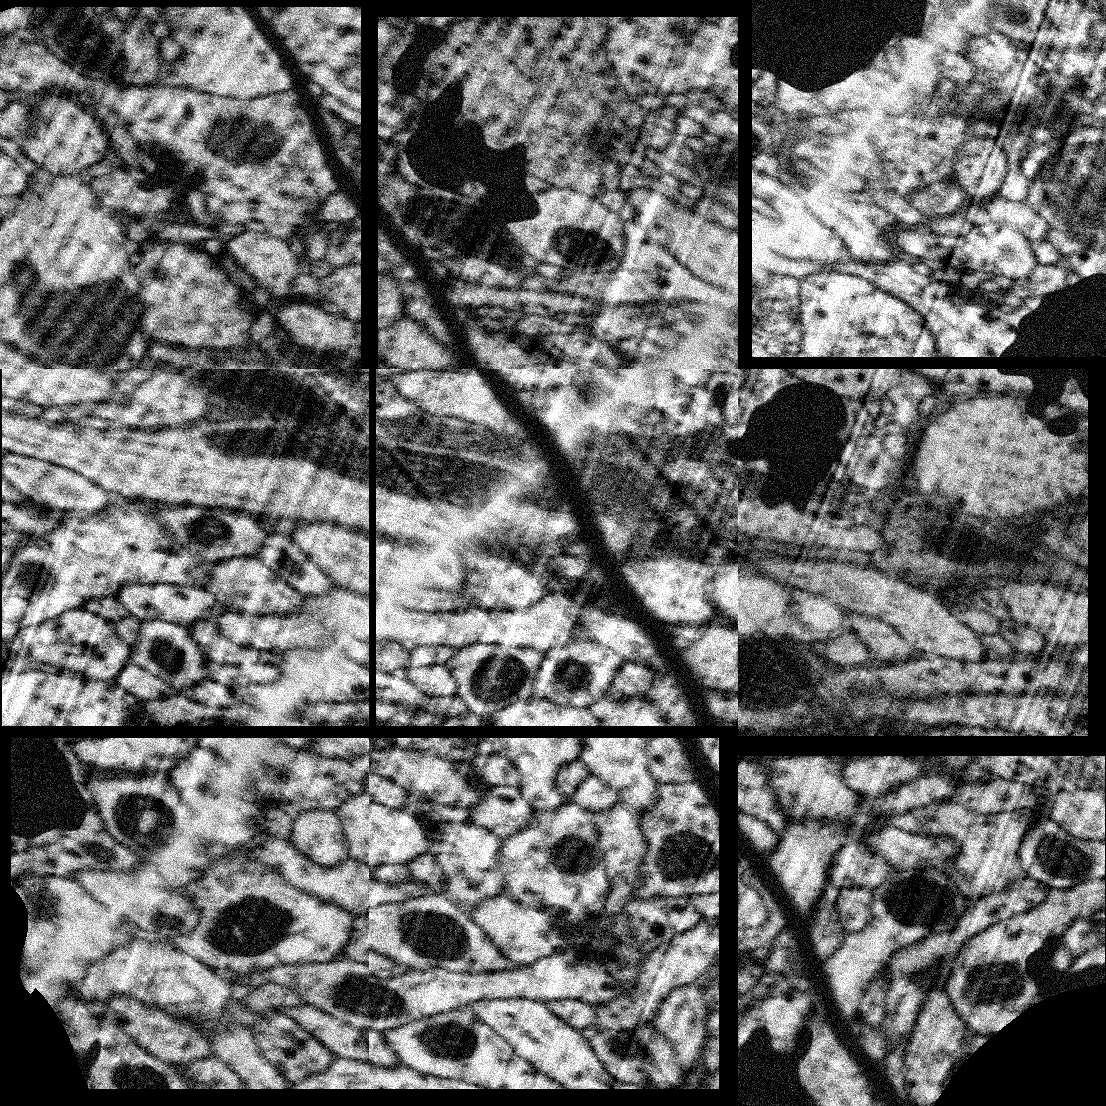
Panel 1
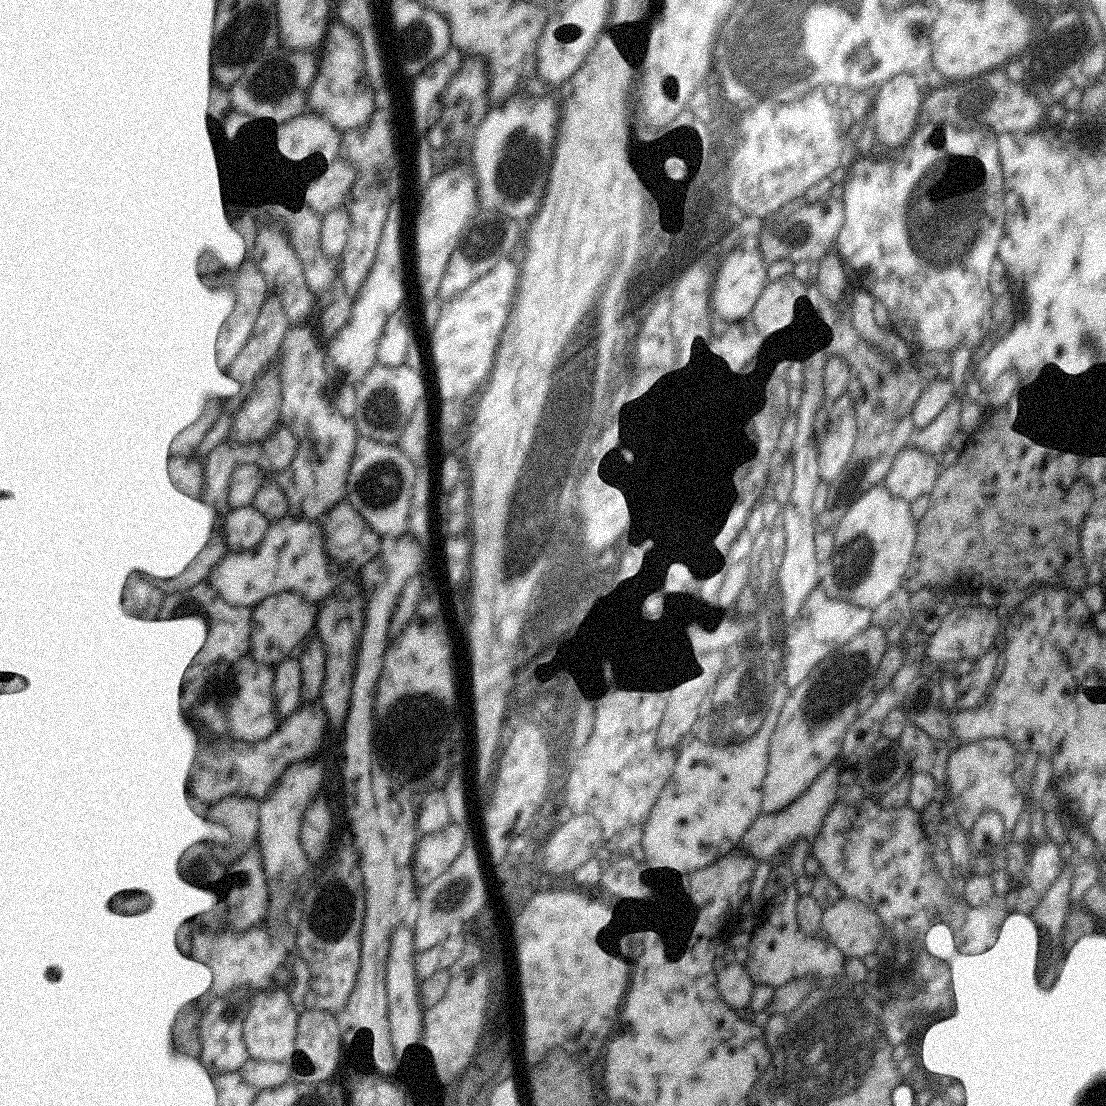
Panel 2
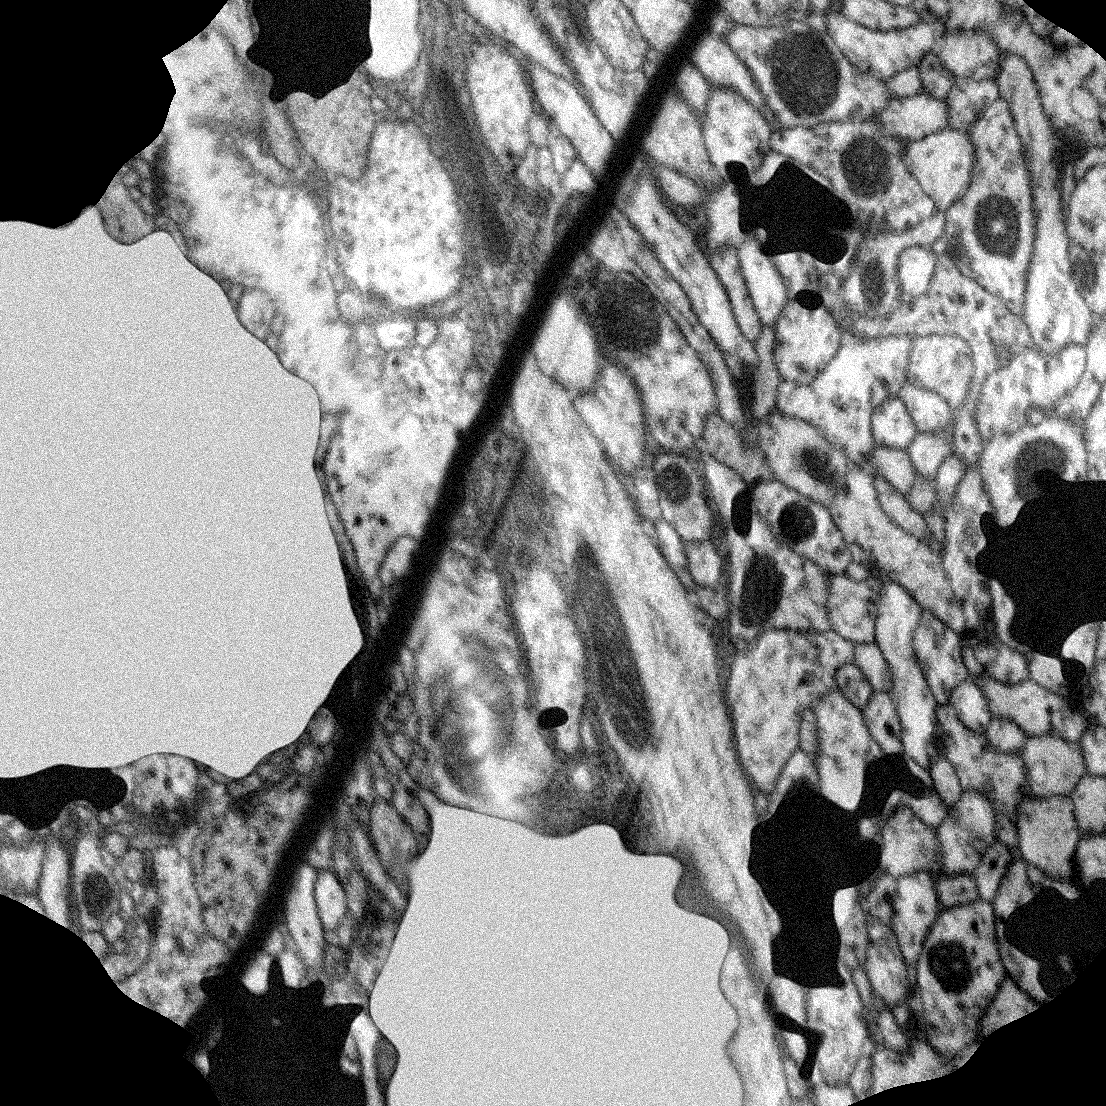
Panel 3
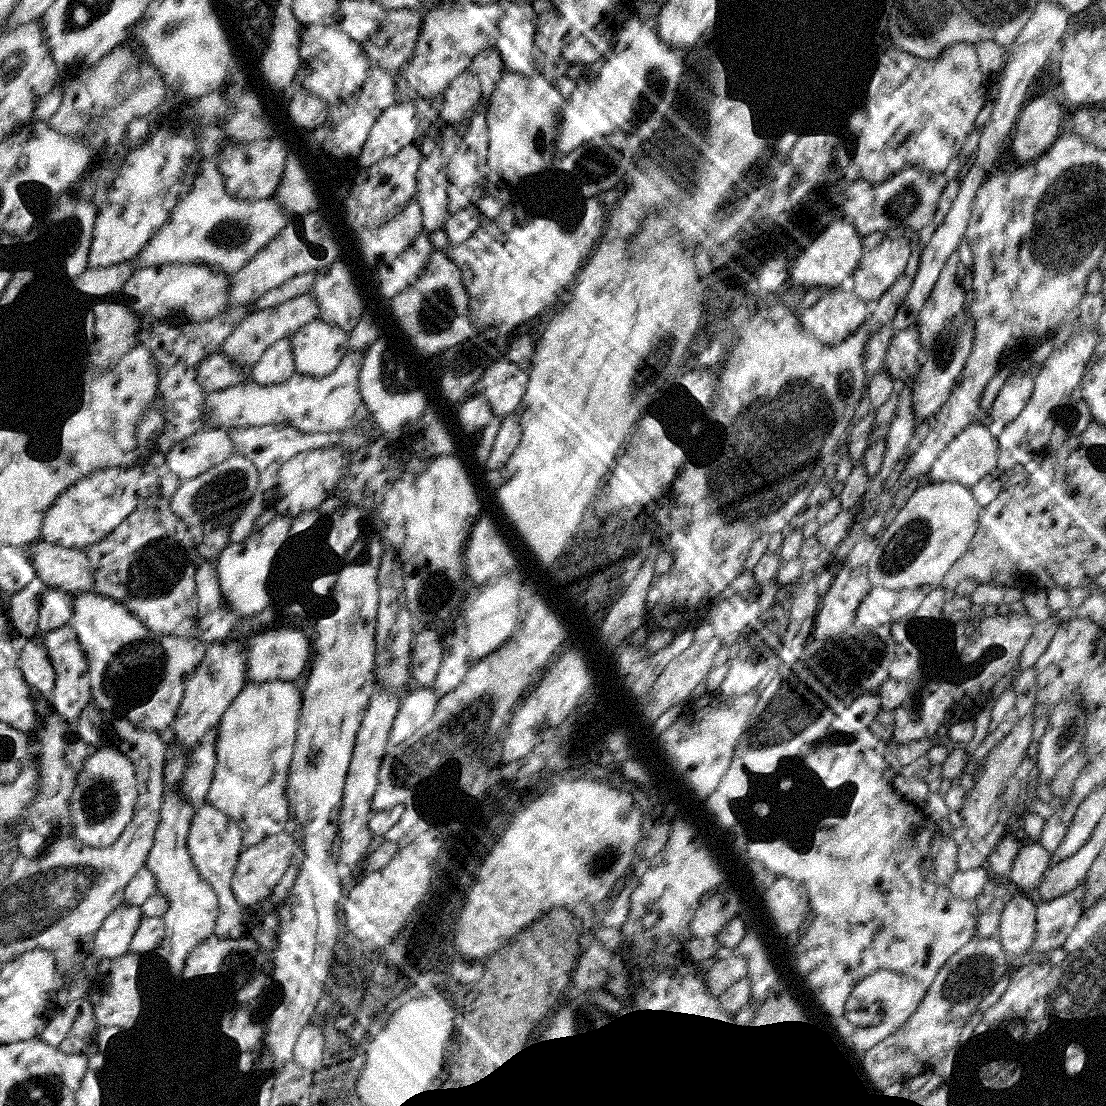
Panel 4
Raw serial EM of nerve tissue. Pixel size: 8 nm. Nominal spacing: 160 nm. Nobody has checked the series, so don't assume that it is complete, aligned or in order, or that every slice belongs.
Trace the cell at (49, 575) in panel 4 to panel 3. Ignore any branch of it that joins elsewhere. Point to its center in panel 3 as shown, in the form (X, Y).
(919, 115)

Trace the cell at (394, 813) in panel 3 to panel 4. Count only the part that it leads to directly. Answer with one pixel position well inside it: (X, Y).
(946, 359)

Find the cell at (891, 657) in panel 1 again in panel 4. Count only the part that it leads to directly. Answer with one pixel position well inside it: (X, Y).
(419, 707)

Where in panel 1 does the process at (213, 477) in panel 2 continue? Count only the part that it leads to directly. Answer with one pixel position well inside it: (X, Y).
(503, 810)

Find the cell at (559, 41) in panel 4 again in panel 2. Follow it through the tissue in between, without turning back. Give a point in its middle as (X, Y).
(422, 104)

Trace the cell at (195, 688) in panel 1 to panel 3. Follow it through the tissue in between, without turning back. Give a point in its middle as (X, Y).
(945, 784)

